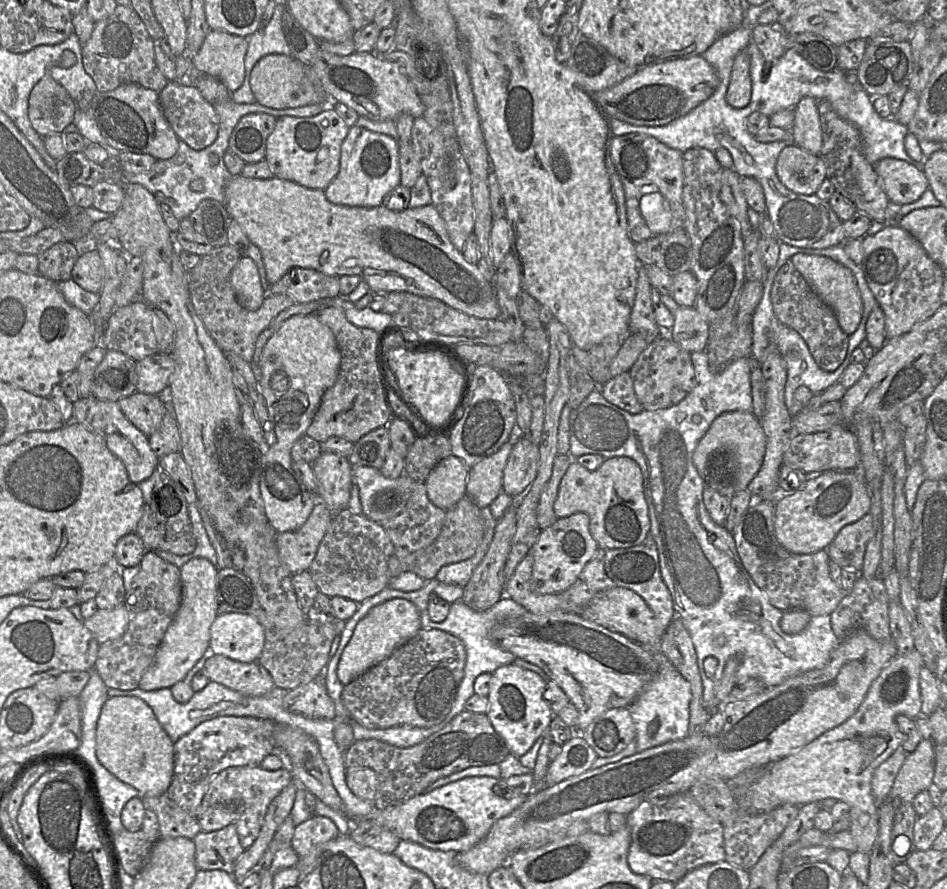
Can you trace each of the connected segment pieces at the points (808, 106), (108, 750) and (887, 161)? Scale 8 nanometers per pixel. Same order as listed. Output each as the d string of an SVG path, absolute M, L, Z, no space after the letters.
M804 97L794 108L794 123L790 129L792 142L812 154L819 155L822 148L822 130L818 114L818 101Z
M118 696L105 701L97 723L95 751L99 763L137 789L140 796L160 796L168 790L174 772L174 743L142 699Z
M886 157L873 167L889 200L899 205L917 201L929 188L925 173L904 160Z

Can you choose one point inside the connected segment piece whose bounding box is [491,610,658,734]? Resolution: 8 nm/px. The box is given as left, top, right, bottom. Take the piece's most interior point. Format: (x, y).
(598, 669)

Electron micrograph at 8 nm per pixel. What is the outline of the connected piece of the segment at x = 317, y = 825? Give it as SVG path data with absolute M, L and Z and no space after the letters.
M314 814L303 823L295 826L291 847L301 858L309 854L317 845L338 836L340 836L338 828L331 819Z

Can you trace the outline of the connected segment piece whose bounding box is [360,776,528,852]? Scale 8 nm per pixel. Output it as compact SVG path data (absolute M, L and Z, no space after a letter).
M489 776L466 777L417 795L402 805L372 812L360 819L375 819L400 840L440 851L463 852L479 843L493 824L520 807L528 795L508 787L503 779Z

